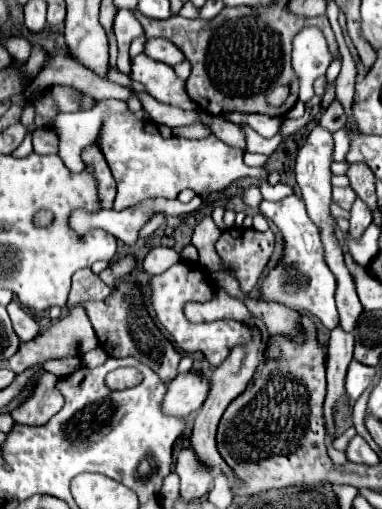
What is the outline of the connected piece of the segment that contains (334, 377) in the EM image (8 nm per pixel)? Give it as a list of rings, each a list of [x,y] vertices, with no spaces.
[[[334,328],[330,332],[328,358],[326,358],[328,394],[324,402],[324,418],[328,428],[328,444],[332,444],[334,440],[334,406],[344,394],[344,380],[346,380],[348,364],[352,362],[352,350],[354,350],[352,334],[346,334],[346,332],[340,332],[340,328]]]

